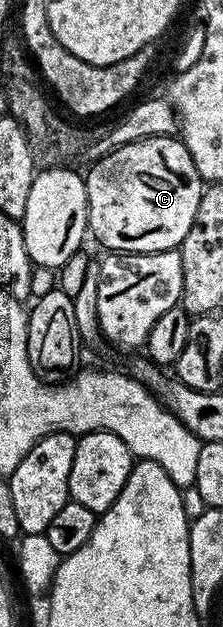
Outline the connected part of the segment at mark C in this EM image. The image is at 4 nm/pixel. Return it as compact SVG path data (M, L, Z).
M151 136L138 142L123 144L122 147L101 156L86 172L88 186L88 227L91 235L116 254L129 252L170 252L179 249L186 238L194 218L198 214L198 202L202 181L186 150L184 141L171 136Z

